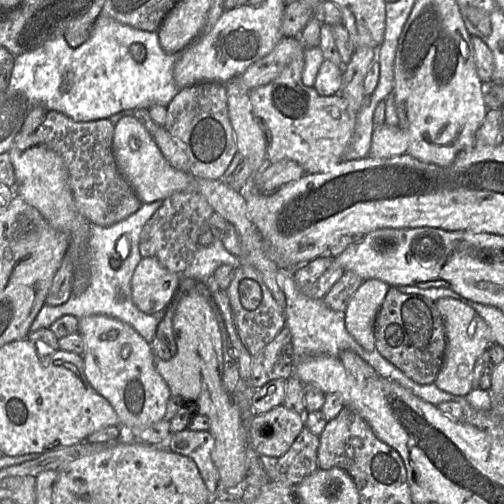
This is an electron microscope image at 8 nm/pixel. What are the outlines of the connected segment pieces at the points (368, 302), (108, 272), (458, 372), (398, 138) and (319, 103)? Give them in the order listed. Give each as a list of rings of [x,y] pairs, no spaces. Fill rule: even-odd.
[[[378,279],[362,282],[345,310],[345,327],[354,340],[366,351],[375,347],[375,322],[389,285]]]
[[[163,200],[142,204],[132,215],[110,226],[91,224],[88,241],[88,269],[90,281],[88,287],[80,294],[72,294],[69,300],[59,306],[44,305],[36,316],[29,332],[49,328],[58,318],[69,314],[82,318],[91,315],[107,315],[130,324],[147,342],[151,344],[156,329],[165,314],[165,309],[154,314],[140,311],[132,300],[131,279],[135,268],[142,259],[139,239],[143,226],[161,206]],[[123,290],[126,299],[119,302],[115,293]]]
[[[440,298],[435,302],[444,324],[447,345],[443,365],[434,381],[442,391],[466,396],[473,390],[473,370],[477,358],[491,346],[491,329],[470,306],[454,298]]]
[[[383,124],[374,128],[369,156],[391,158],[407,154],[409,137],[399,126]]]
[[[304,58],[293,59],[272,82],[251,90],[250,102],[266,138],[266,164],[291,160],[298,163],[305,174],[327,172],[342,161],[342,154],[354,133],[357,114],[350,111],[346,100],[340,94],[321,96],[313,87],[304,85],[303,69]]]

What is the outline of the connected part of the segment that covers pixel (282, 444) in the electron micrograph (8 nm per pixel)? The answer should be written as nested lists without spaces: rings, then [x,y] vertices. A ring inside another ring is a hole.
[[[281,404],[251,418],[247,439],[258,454],[280,458],[289,450],[304,426],[304,415]]]

